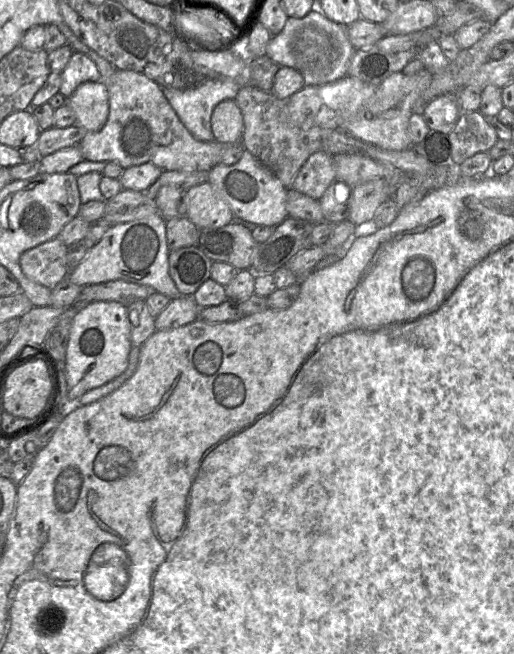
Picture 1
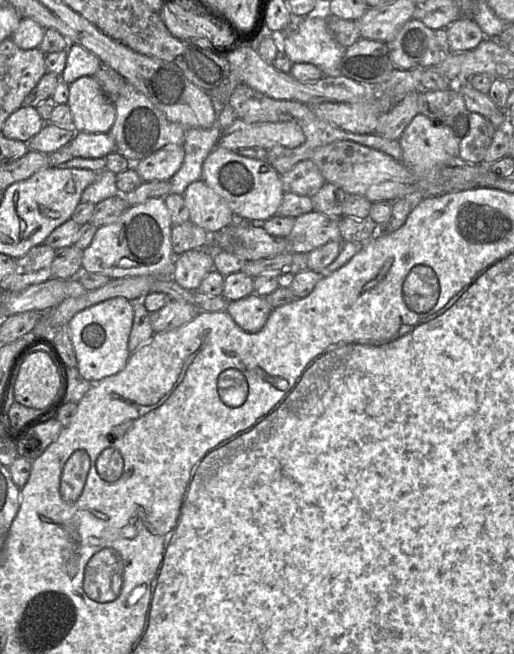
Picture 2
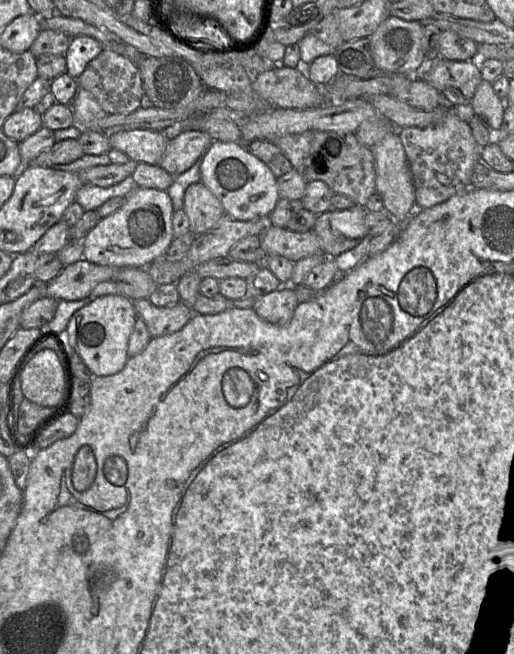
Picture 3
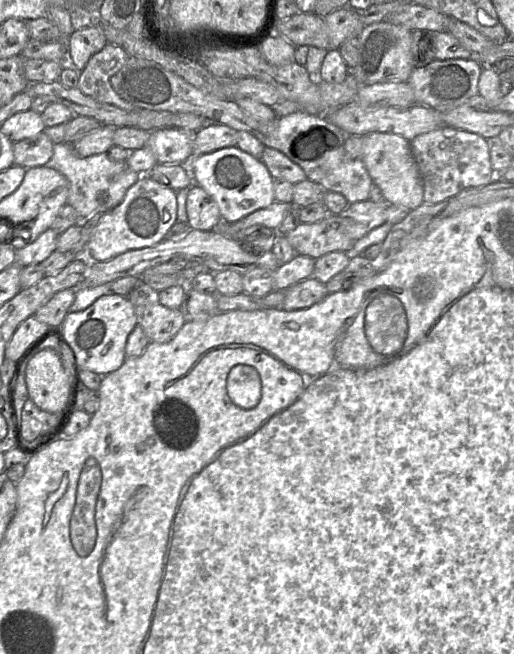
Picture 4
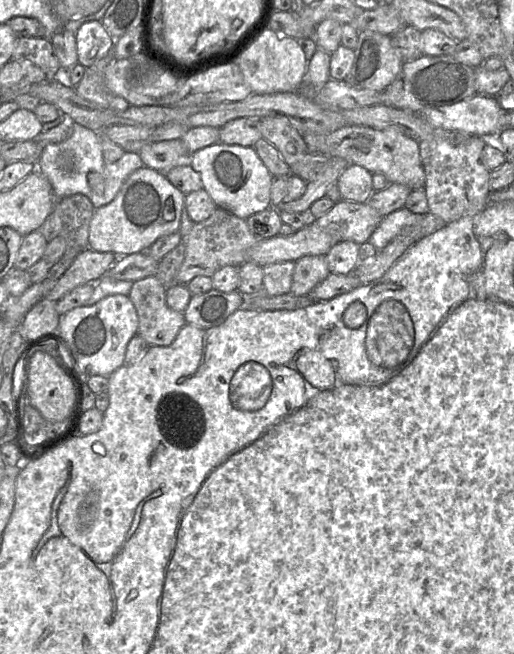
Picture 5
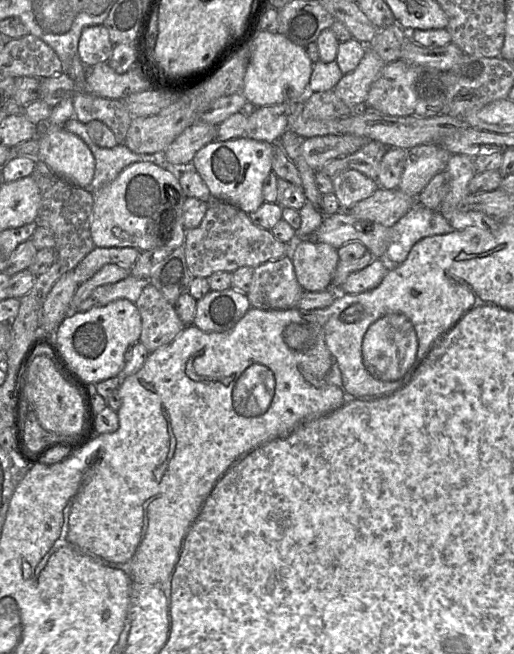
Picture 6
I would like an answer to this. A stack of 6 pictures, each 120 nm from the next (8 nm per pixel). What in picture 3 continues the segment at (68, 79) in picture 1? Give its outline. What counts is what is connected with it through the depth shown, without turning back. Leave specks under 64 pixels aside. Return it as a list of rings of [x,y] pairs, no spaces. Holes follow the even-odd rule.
[[[86,35],[74,36],[65,53],[66,72],[78,79],[88,63],[97,57],[104,49],[103,44],[95,38]]]

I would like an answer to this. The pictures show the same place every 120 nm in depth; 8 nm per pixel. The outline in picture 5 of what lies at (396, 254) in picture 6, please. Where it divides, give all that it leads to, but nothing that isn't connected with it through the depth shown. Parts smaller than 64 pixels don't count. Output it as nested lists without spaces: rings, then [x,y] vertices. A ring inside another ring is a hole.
[[[406,208],[399,209],[383,217],[371,235],[369,242],[379,251],[386,247],[407,226],[421,222],[422,214],[415,214]]]

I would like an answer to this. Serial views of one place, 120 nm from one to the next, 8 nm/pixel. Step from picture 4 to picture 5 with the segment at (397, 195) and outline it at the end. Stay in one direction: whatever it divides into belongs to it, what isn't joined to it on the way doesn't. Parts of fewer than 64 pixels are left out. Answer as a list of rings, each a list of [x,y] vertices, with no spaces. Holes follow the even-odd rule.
[[[348,125],[325,135],[325,152],[348,163],[366,168],[372,174],[382,174],[390,184],[408,186],[412,191],[425,186],[425,173],[418,143],[398,129],[375,129],[364,125]]]

